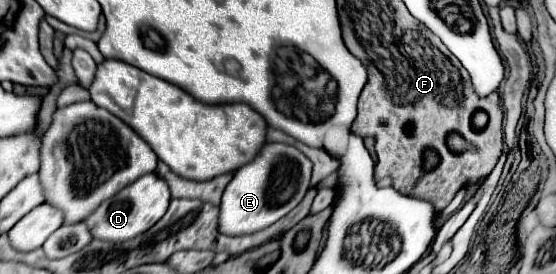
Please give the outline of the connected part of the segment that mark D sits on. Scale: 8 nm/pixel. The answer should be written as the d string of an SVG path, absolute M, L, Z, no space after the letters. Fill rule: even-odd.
M147 173L147 175L139 177L135 183L127 185L115 197L107 199L95 213L91 213L85 219L85 225L89 227L89 231L95 239L111 241L111 243L129 241L129 239L135 239L137 235L145 233L147 229L151 229L167 211L169 201L171 201L171 195L169 195L167 183L161 177L157 177L155 173Z

